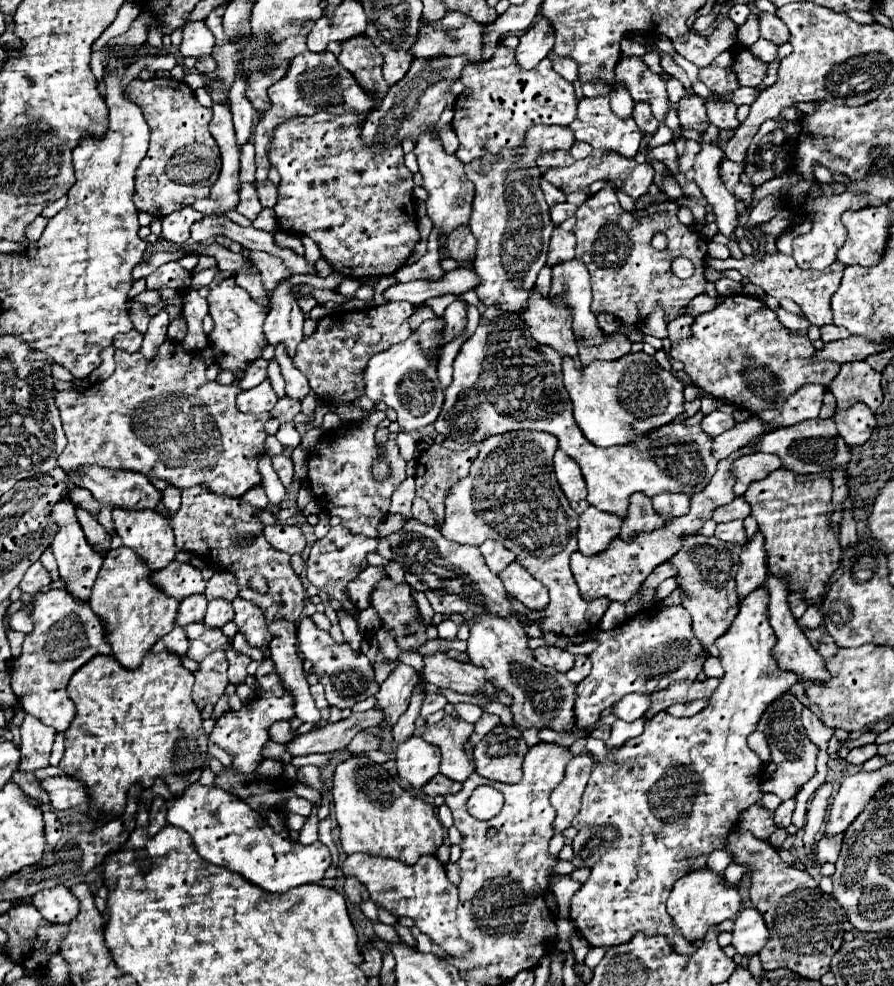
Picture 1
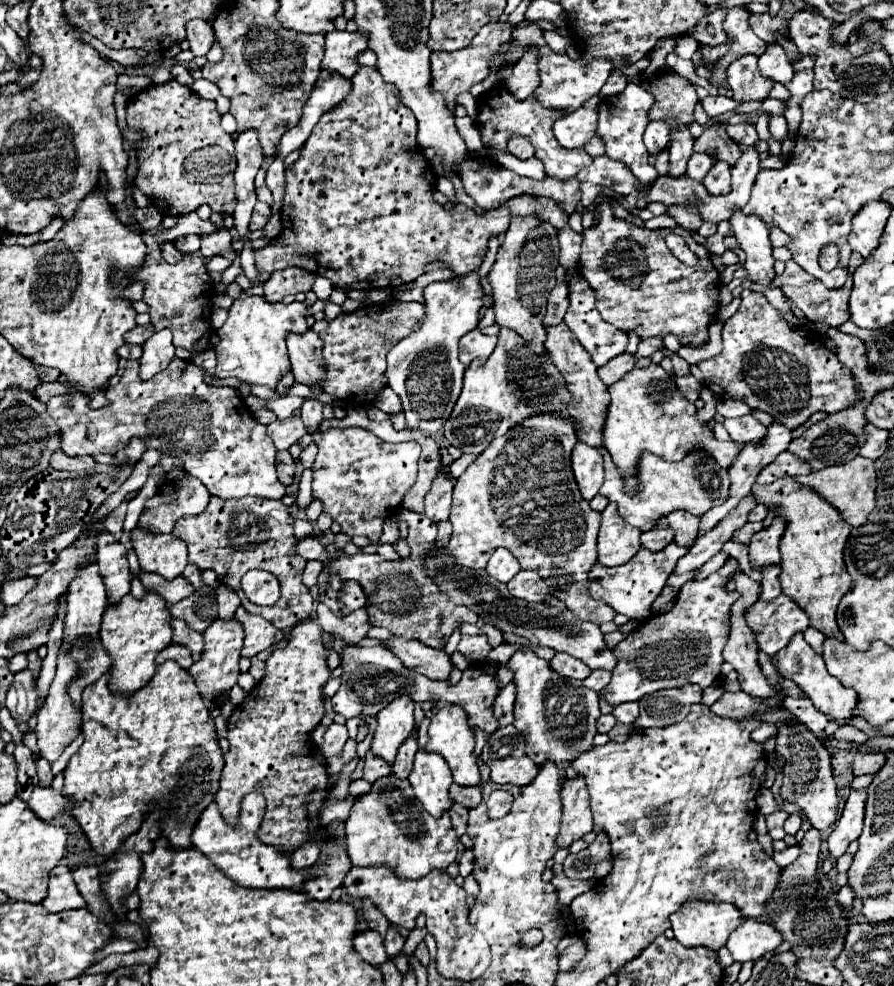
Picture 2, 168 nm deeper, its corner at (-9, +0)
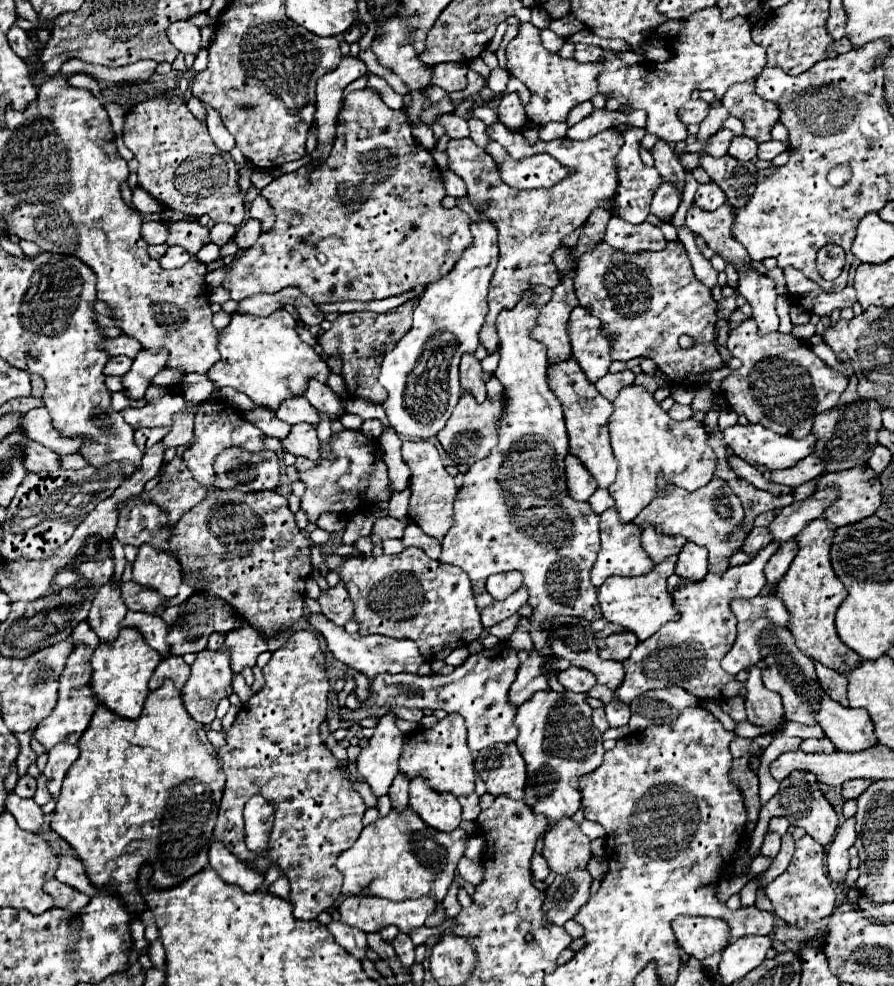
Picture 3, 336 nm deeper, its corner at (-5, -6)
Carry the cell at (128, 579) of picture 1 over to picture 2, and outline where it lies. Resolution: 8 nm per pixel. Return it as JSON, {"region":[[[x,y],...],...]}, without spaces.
{"region":[[[128,594],[128,598],[124,598],[124,602],[120,602],[120,606],[108,606],[102,618],[102,628],[100,628],[100,642],[104,646],[104,650],[110,654],[112,658],[112,666],[110,666],[110,690],[114,694],[124,694],[130,696],[132,692],[140,690],[142,686],[146,686],[154,672],[156,672],[156,656],[160,650],[168,648],[172,642],[172,628],[170,628],[170,614],[166,608],[164,598],[160,598],[158,594],[146,594],[144,600],[136,600],[132,598],[132,594]]]}

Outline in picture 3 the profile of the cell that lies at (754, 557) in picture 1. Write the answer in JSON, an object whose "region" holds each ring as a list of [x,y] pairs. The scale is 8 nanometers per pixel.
{"region":[[[826,488],[826,490],[818,490],[816,496],[810,496],[802,502],[792,502],[790,506],[784,506],[782,512],[768,526],[772,542],[784,544],[788,538],[792,540],[798,532],[804,530],[804,526],[810,520],[822,516],[824,508],[828,508],[834,498],[836,498],[836,492],[832,488]]]}

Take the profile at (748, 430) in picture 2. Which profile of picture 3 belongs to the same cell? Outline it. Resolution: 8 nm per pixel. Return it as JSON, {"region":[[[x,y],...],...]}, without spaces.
{"region":[[[734,424],[734,426],[730,426],[730,428],[724,430],[724,436],[728,436],[728,444],[732,446],[732,450],[740,458],[744,458],[752,466],[764,466],[766,470],[794,466],[798,460],[806,458],[812,452],[814,442],[816,442],[816,438],[812,434],[806,436],[806,438],[802,438],[802,440],[794,440],[790,436],[780,436],[780,434],[768,430],[768,428],[760,426],[760,424],[746,424],[746,426]]]}

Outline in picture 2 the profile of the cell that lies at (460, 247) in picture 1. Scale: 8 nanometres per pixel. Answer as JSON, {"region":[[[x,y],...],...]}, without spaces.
{"region":[[[360,66],[356,78],[352,78],[350,96],[320,118],[304,144],[300,158],[286,168],[286,186],[280,208],[282,232],[266,248],[254,252],[258,278],[252,280],[252,284],[262,286],[270,280],[272,272],[298,266],[314,276],[328,278],[332,286],[340,290],[368,292],[374,288],[398,288],[422,276],[430,262],[444,262],[444,266],[456,274],[476,270],[486,256],[488,240],[504,234],[514,216],[536,216],[556,228],[568,224],[564,214],[560,214],[560,206],[550,198],[516,196],[504,206],[484,212],[482,216],[464,204],[444,210],[444,206],[440,206],[432,196],[436,174],[424,154],[416,154],[416,135],[417,120],[400,102],[396,86],[384,82],[376,68]]]}

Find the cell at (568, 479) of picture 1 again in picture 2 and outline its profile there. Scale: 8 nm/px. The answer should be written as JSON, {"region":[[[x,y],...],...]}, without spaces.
{"region":[[[578,442],[572,450],[572,470],[584,500],[592,500],[604,482],[604,466],[600,450]]]}

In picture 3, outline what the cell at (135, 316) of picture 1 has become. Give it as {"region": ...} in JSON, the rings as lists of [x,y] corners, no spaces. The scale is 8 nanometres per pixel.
{"region":[[[120,334],[116,338],[108,338],[102,348],[110,354],[110,356],[118,356],[118,354],[124,354],[128,358],[134,358],[138,352],[140,352],[140,342],[138,340],[132,340],[130,336],[126,334]]]}

